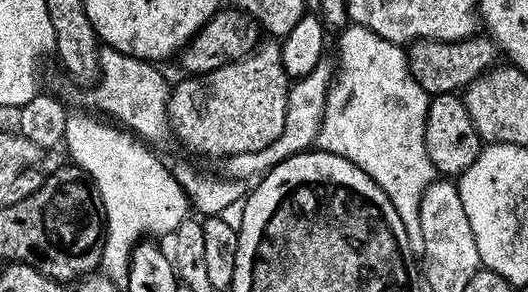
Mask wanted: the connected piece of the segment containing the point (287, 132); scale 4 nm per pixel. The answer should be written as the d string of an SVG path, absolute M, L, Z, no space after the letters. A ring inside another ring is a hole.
M321 58L319 65L307 73L307 77L296 80L289 89L289 108L287 109L287 121L283 125L283 133L267 149L259 149L255 153L239 153L231 155L224 160L224 174L228 178L238 181L249 181L254 177L260 177L275 165L279 165L285 159L297 155L301 151L310 150L317 142L317 134L323 121L325 102L329 96L329 89L335 78L335 67L328 58Z

